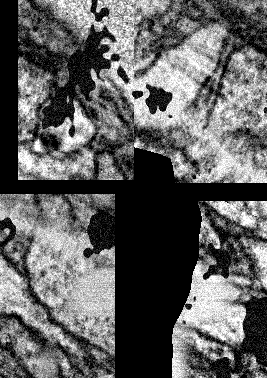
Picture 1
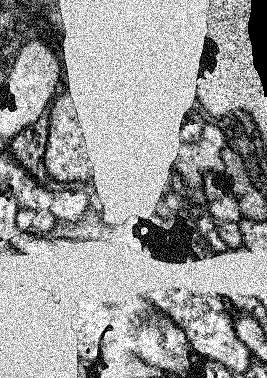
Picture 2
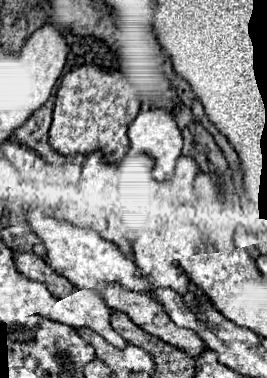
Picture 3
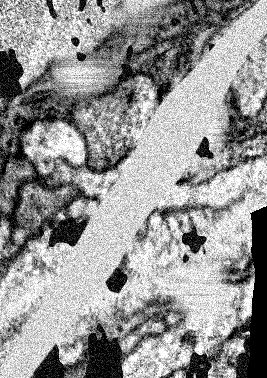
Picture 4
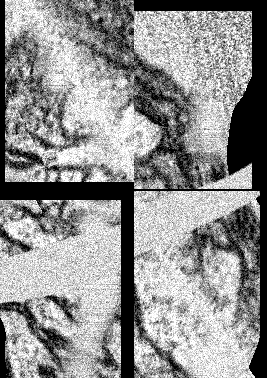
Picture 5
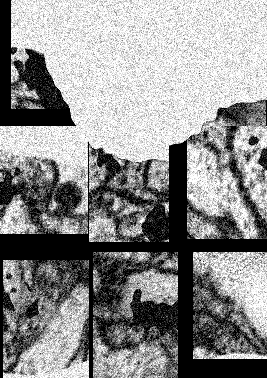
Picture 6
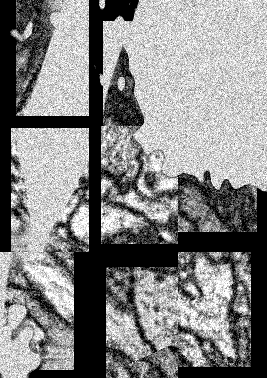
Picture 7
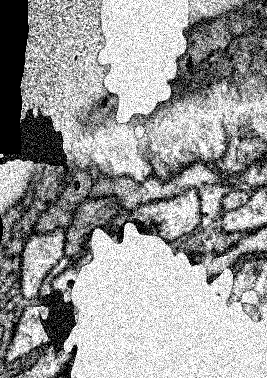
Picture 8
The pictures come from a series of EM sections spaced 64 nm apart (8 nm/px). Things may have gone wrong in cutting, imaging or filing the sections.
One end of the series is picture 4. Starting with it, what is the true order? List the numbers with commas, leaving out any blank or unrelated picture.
4, 5, 8, 7, 1, 6, 3, 2

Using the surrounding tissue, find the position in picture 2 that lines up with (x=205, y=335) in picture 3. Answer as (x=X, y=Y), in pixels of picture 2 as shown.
(x=176, y=368)

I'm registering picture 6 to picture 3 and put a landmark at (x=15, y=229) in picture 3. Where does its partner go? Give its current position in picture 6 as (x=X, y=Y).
(x=99, y=294)

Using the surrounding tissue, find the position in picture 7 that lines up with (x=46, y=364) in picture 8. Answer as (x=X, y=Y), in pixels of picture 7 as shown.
(x=201, y=362)

